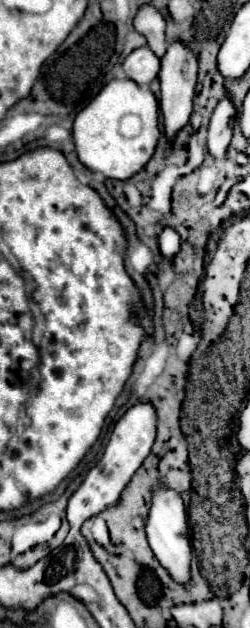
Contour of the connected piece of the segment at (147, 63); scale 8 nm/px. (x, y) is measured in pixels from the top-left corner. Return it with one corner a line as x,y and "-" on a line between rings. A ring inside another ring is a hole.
150,48
134,50
122,64
126,78
134,80
138,86
150,84
160,72
160,60
150,52

